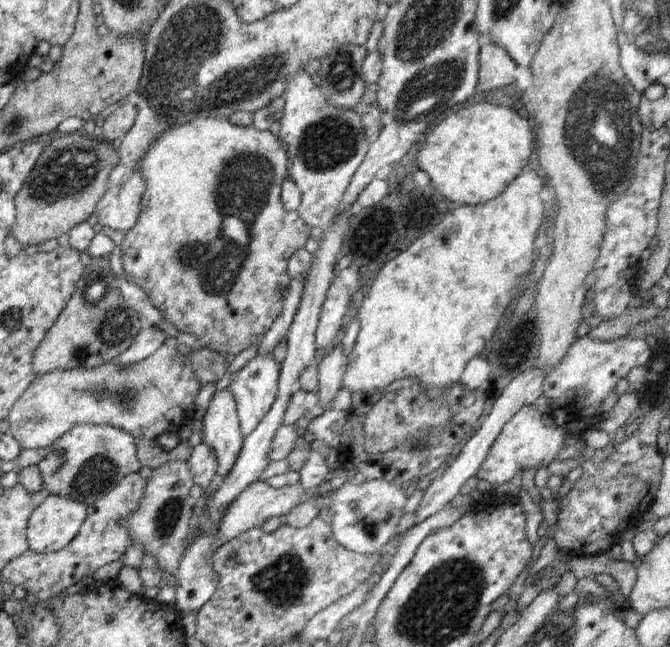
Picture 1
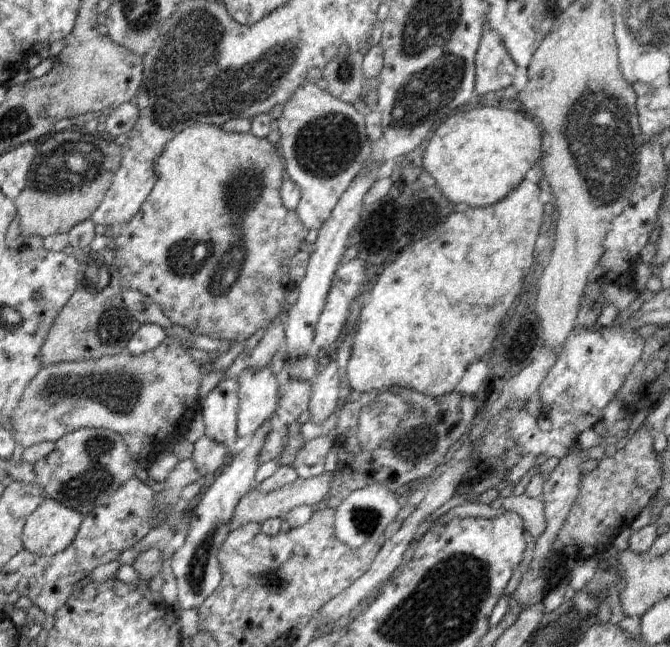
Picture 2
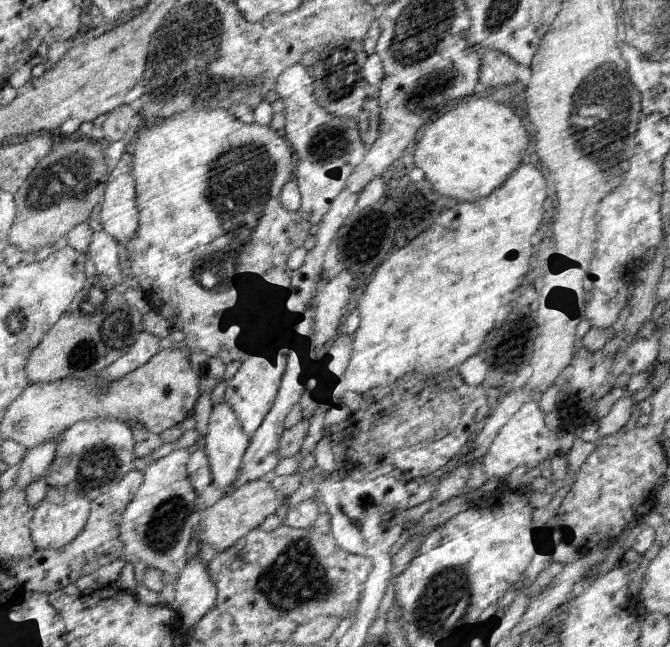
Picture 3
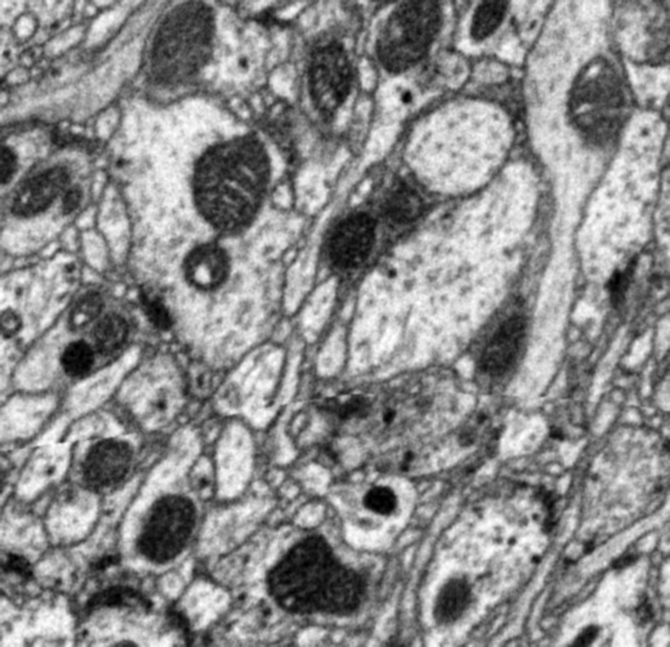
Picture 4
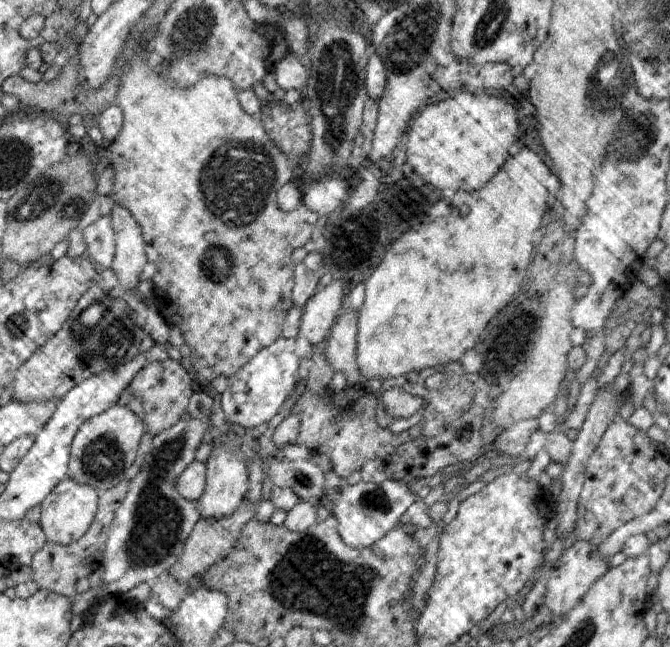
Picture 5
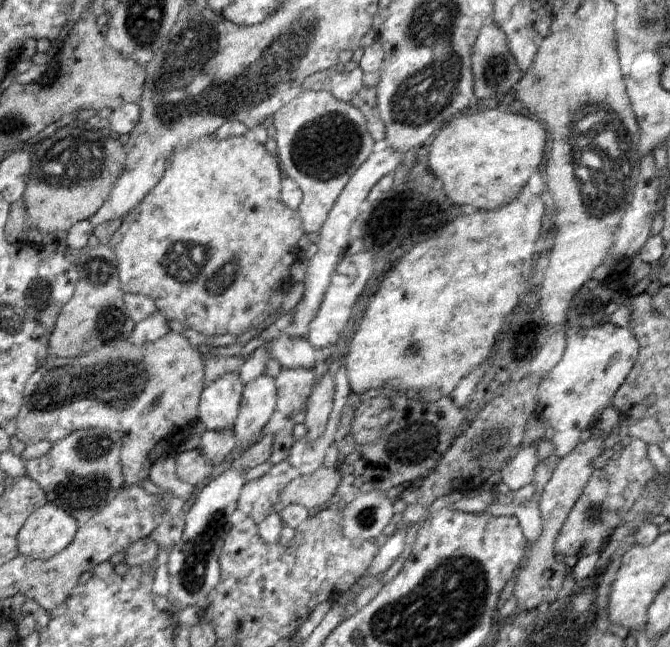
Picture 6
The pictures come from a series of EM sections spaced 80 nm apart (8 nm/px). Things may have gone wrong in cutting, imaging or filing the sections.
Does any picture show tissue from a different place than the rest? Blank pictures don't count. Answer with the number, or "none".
none

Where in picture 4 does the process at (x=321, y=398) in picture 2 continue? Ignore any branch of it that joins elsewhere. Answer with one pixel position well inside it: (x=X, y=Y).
(x=330, y=363)

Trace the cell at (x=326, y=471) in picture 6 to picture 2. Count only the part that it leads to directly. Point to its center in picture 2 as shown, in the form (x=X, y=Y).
(x=257, y=507)

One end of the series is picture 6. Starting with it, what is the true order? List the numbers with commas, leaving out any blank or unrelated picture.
6, 2, 1, 3, 4, 5

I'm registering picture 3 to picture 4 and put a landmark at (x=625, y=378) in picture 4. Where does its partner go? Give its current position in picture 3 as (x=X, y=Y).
(x=632, y=378)

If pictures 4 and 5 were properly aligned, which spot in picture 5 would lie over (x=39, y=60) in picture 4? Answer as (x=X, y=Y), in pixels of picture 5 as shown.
(x=46, y=60)

